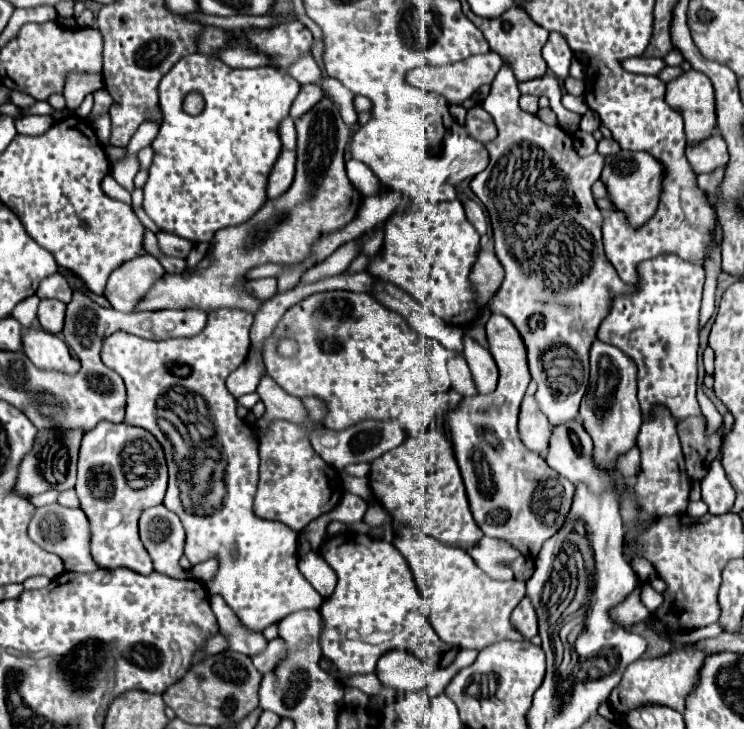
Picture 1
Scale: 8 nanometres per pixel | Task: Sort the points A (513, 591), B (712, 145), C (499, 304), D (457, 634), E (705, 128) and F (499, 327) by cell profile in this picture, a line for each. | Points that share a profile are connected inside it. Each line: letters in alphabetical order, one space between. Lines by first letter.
A D
B
C
E
F

